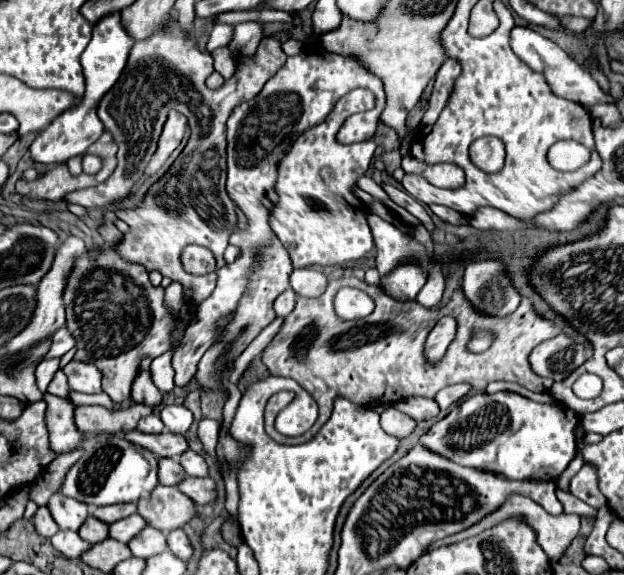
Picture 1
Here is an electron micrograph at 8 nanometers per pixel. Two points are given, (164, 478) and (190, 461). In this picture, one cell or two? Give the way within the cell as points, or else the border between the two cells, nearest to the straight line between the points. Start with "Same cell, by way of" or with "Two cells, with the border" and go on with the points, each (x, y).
Two cells, with the border (176, 457), (177, 461), (179, 461), (179, 463), (181, 464), (181, 467), (183, 467), (183, 469), (186, 471), (186, 475)

